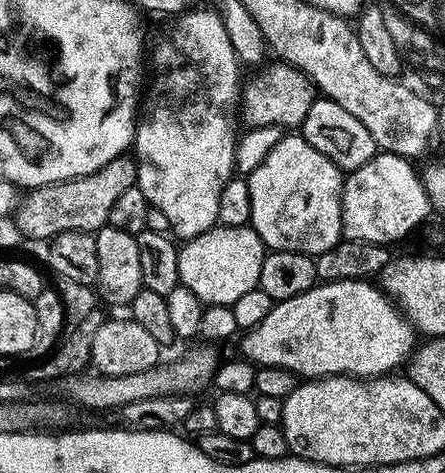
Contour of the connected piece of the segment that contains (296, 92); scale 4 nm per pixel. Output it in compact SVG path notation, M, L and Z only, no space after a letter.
M279 60L273 62L273 66L265 65L257 69L253 73L257 74L245 86L243 83L239 91L238 103L240 102L240 114L244 117L243 125L251 129L267 126L303 127L310 108L318 101L318 90L312 79L296 66L289 66Z

